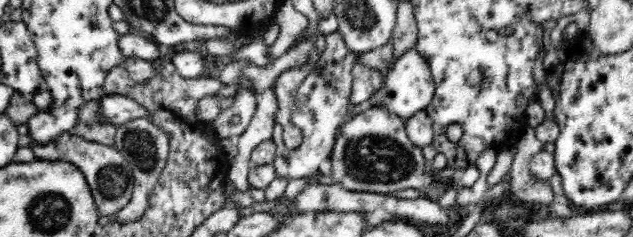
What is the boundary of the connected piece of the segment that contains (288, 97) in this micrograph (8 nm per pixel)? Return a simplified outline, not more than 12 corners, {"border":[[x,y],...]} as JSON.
{"border":[[316,48],[303,70],[291,69],[277,77],[279,100],[275,123],[287,125],[297,91],[314,69]]}

